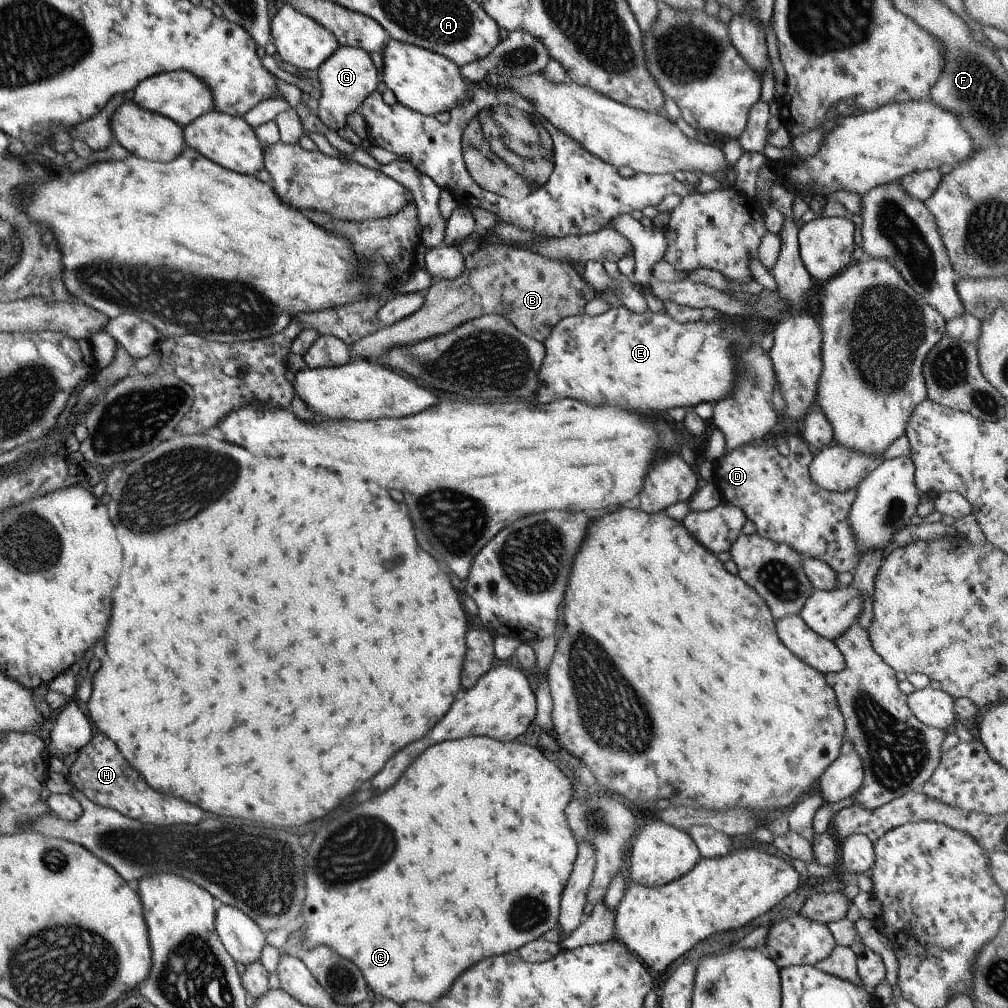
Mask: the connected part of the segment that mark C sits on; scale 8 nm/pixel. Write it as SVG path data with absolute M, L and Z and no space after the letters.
M471 737L441 742L427 748L401 774L395 786L367 800L353 812L345 812L331 820L307 846L303 860L307 894L300 908L300 916L292 926L300 934L300 945L306 949L327 945L340 958L350 960L361 971L371 996L392 1000L399 1006L408 1000L418 1000L431 1006L434 1000L447 992L459 972L473 966L481 958L513 952L519 946L541 937L547 930L558 928L560 896L572 871L578 843L563 814L572 791L571 781L555 764L543 757L537 745L528 744L524 738L498 741L489 737Z

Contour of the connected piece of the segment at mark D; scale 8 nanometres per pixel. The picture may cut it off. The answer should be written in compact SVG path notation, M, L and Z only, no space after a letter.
M799 433L795 434L795 462L793 454L782 456L775 446L769 444L757 444L749 442L734 448L725 458L715 461L713 470L713 482L721 494L722 502L732 504L740 508L747 520L755 525L759 536L769 540L788 544L803 557L811 557L820 560L830 566L836 573L852 572L858 563L858 546L852 535L852 528L848 523L848 512L856 497L856 488L850 488L845 492L826 491L820 487L811 477L808 471L812 463L813 452L809 450L806 442Z

